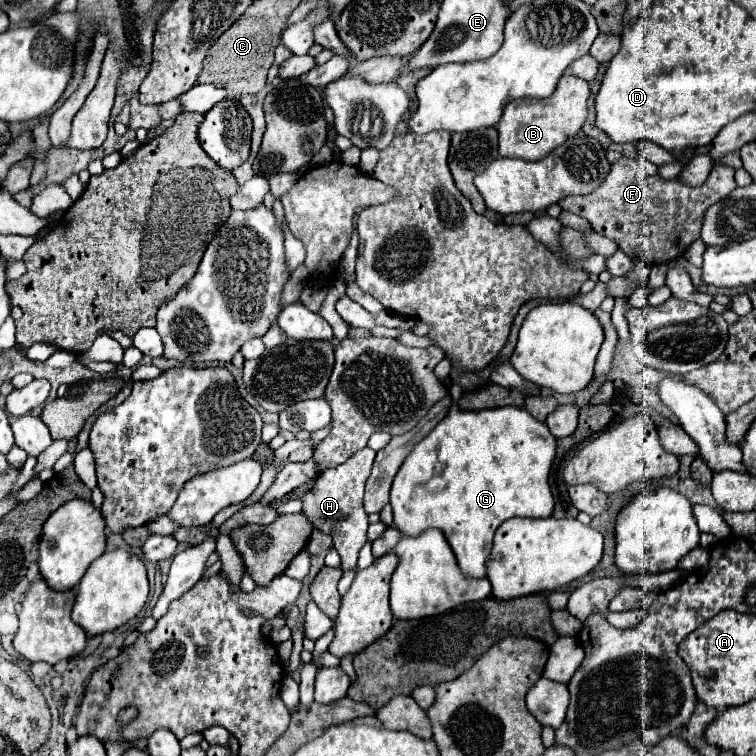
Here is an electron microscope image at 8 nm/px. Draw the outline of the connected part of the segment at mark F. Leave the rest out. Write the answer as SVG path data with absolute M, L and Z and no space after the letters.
M620 158L612 164L606 182L596 192L586 196L566 196L558 204L562 210L588 218L598 234L616 240L620 250L630 258L640 254L646 264L662 264L684 254L686 248L698 240L706 208L728 196L734 188L734 170L728 166L716 166L702 186L690 188L680 184L678 178L662 180L660 176L648 176L636 160Z

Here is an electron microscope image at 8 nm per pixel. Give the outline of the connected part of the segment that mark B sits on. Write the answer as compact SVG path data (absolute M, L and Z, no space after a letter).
M564 74L558 82L558 88L550 98L544 100L516 100L504 108L504 114L496 126L500 134L500 156L504 158L522 158L526 162L536 162L548 156L554 148L564 144L568 138L576 136L578 130L584 126L588 116L588 96L590 88L588 82L580 80L578 76Z

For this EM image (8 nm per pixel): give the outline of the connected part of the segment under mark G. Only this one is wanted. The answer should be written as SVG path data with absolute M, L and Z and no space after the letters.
M454 404L448 416L406 456L400 466L390 504L394 510L394 528L404 536L416 536L426 528L444 532L458 566L466 578L486 578L486 562L490 556L496 528L514 518L546 518L554 512L554 498L548 484L548 474L556 456L556 438L548 426L532 418L524 408L492 408L478 412L462 412Z

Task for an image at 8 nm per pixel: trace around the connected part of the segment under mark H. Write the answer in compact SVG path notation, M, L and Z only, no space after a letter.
M362 448L360 452L354 452L344 464L336 468L324 470L318 478L314 488L302 496L304 508L302 512L312 520L316 528L322 532L330 532L334 540L334 548L338 550L342 558L342 570L356 568L358 552L366 544L366 530L368 530L368 514L364 512L362 498L364 498L364 484L370 476L370 468L374 464L376 452L372 448Z

